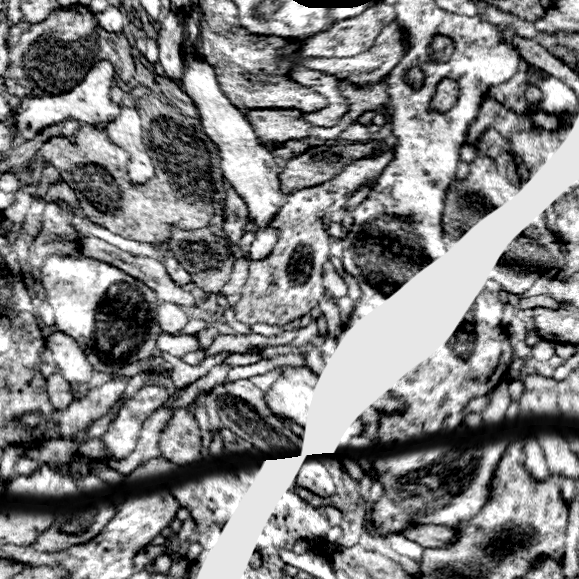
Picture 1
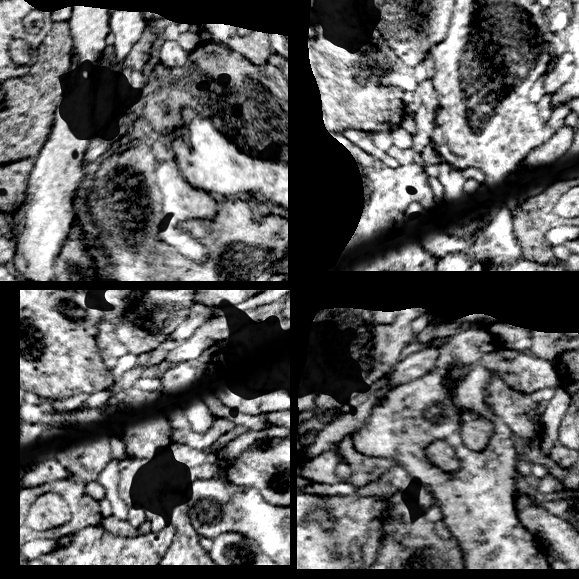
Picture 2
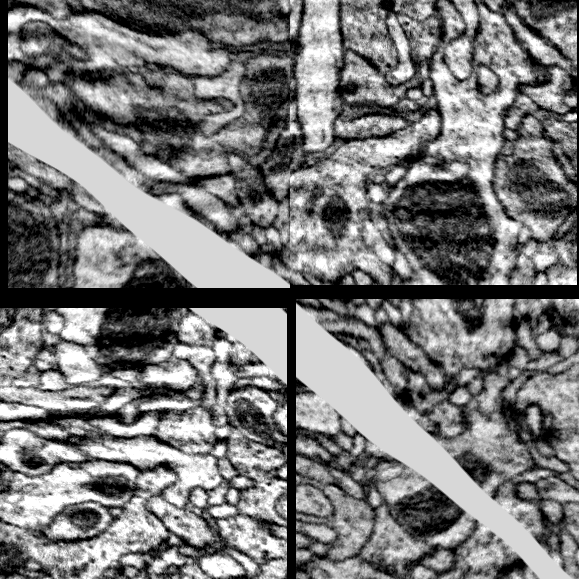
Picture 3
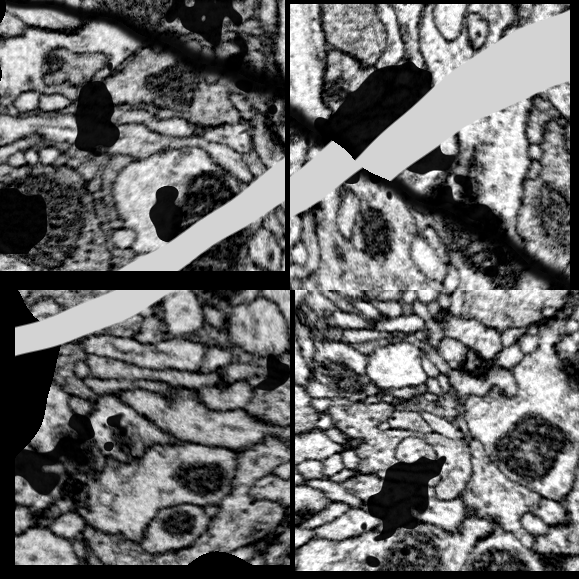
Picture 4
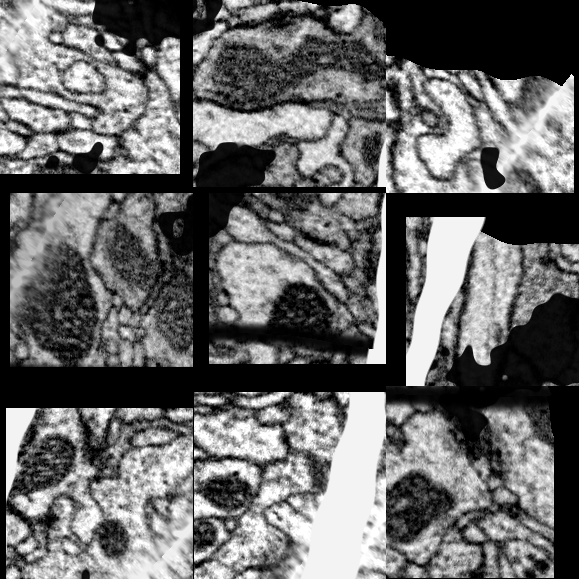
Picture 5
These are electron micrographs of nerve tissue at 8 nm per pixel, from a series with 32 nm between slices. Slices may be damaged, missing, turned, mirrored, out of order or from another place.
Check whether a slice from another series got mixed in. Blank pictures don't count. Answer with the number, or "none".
none

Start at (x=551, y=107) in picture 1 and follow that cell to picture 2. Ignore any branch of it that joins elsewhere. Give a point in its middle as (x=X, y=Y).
(x=321, y=470)

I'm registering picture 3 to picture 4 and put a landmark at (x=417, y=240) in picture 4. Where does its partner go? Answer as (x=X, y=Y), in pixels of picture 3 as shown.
(x=368, y=223)

